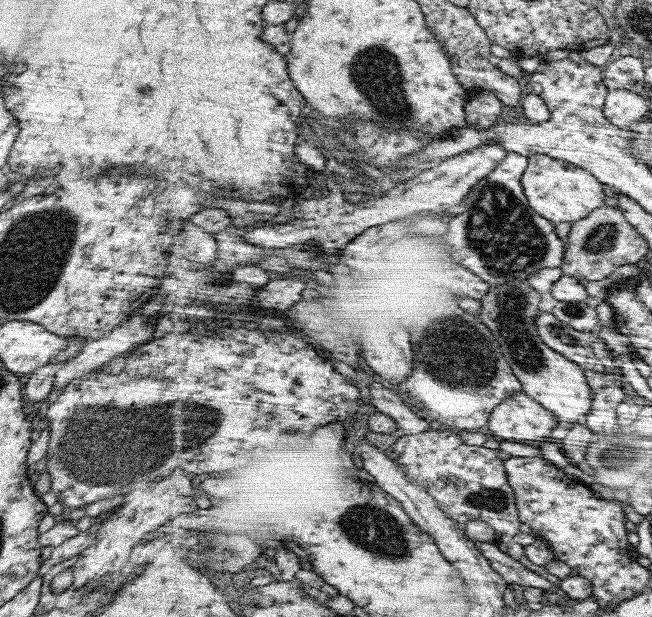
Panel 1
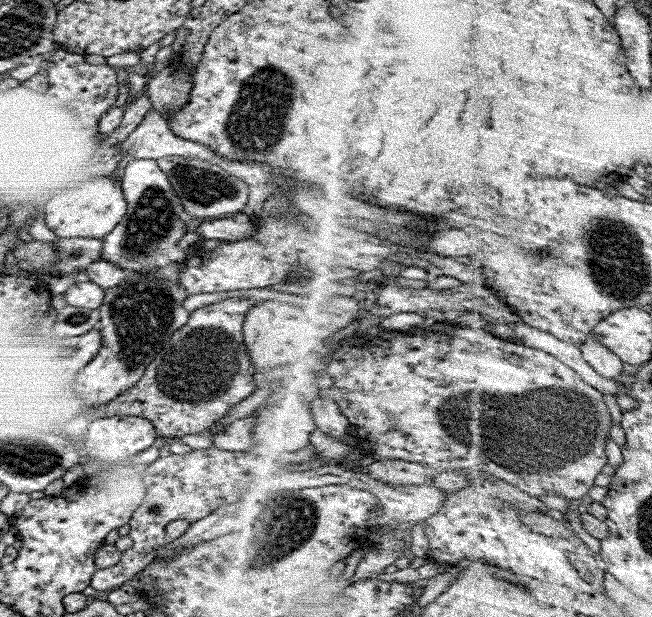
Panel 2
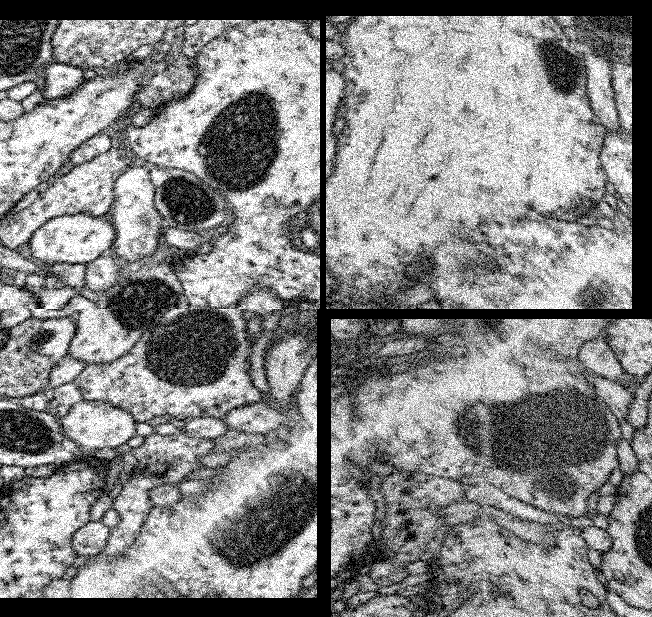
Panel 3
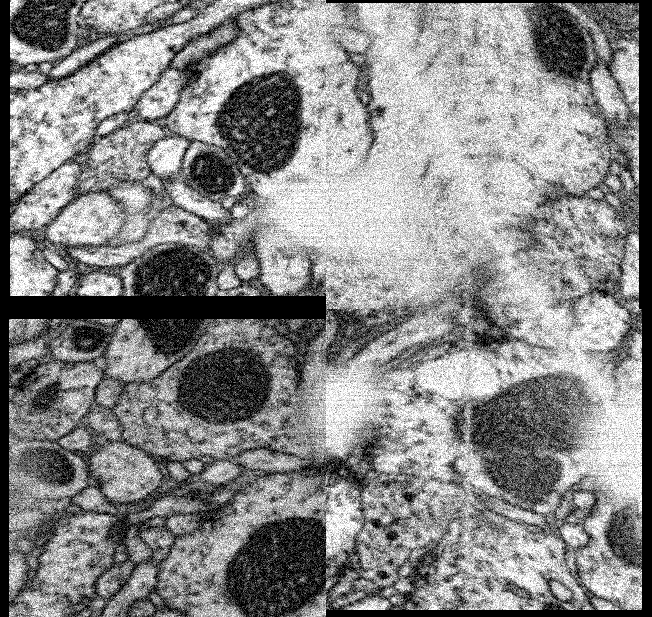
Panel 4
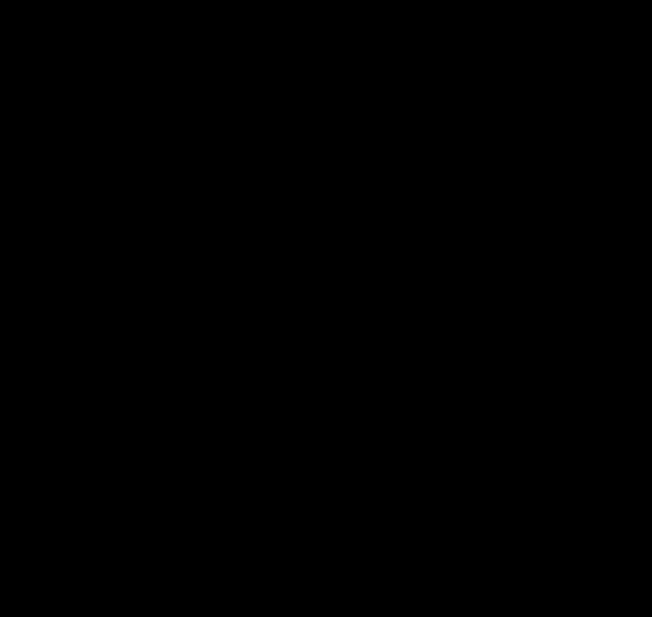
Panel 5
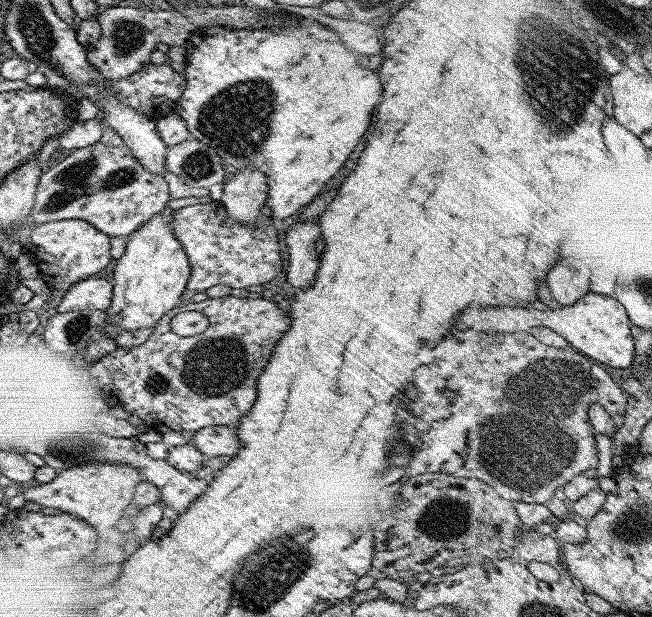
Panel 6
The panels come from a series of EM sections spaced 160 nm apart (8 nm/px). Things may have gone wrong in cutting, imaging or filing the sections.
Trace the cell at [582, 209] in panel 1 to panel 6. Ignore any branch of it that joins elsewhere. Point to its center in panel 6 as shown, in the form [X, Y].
[66, 251]

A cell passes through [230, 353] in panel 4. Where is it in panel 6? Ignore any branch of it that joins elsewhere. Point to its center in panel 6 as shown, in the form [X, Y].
[172, 383]

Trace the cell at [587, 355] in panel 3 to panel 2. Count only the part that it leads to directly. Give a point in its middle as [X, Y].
[608, 364]

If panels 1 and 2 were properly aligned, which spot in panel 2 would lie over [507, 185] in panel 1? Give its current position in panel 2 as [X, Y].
[142, 192]

